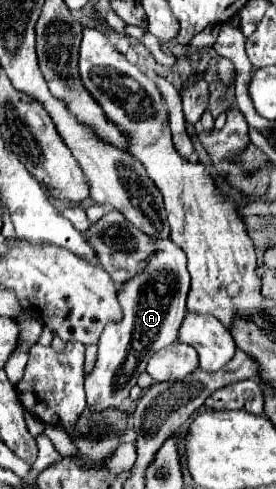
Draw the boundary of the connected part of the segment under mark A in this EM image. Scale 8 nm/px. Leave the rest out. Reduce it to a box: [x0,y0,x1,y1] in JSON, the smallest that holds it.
[86,237,190,411]

